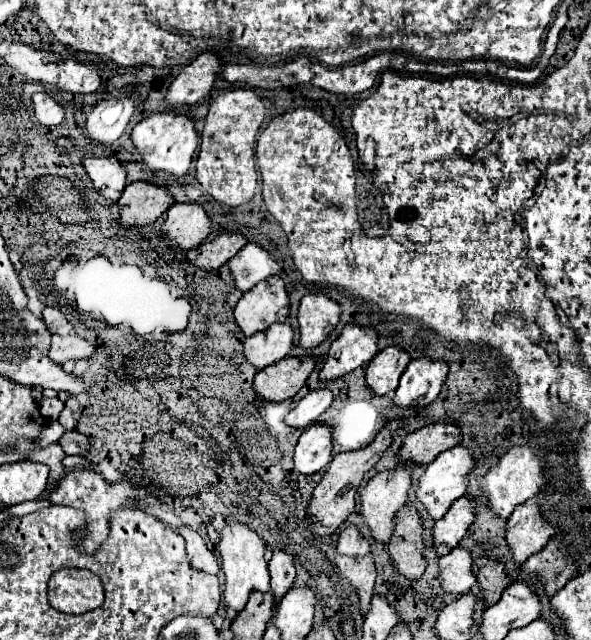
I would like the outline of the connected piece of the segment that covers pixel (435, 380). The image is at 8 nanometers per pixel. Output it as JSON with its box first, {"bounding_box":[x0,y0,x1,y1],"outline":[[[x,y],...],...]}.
{"bounding_box":[394,358,448,408],"outline":[[[416,358],[408,364],[400,378],[400,386],[394,392],[394,402],[402,408],[410,406],[428,406],[442,390],[442,384],[448,376],[446,360]]]}

